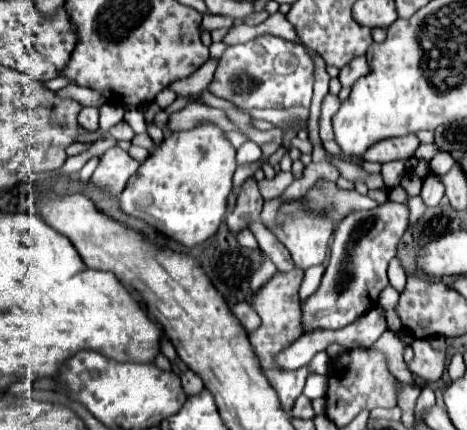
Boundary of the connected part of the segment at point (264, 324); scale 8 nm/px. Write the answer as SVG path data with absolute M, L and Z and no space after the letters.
M291 269L287 273L277 271L261 289L251 291L247 295L247 301L261 317L261 327L249 335L249 341L261 367L265 369L273 369L275 367L273 355L277 355L279 351L289 347L295 339L299 339L299 335L303 335L303 315L301 315L301 305L299 305L299 295L297 295L301 277L303 277L301 273L303 273L301 269Z

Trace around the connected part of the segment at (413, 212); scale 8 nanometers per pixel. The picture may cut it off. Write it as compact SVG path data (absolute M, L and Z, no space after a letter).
M411 197L411 199L407 201L407 207L409 207L409 225L413 227L413 225L419 221L419 217L423 215L425 205L423 205L421 197Z

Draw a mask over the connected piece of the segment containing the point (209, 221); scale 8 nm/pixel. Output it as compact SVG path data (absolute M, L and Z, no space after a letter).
M201 125L191 131L169 135L153 149L139 171L129 179L119 197L119 209L155 227L163 237L187 249L211 239L227 213L227 199L233 187L235 149L215 125Z

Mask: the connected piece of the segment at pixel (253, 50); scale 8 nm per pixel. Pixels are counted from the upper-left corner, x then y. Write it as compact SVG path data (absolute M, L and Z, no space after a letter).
M273 35L255 37L243 45L231 45L219 59L209 91L241 109L309 107L315 81L315 63L301 43Z

